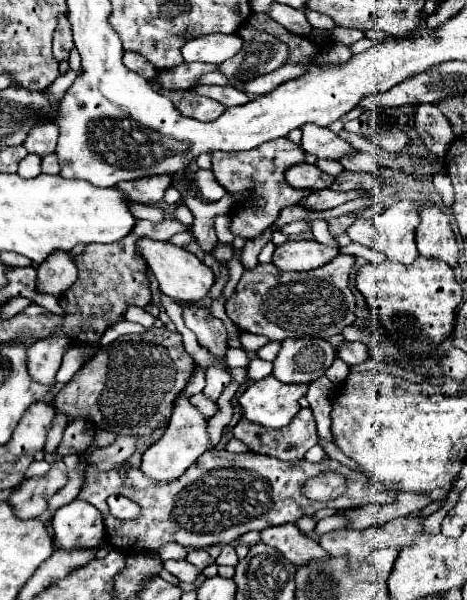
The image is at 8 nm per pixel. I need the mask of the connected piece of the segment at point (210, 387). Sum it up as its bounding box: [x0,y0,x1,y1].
[203,363,231,401]

